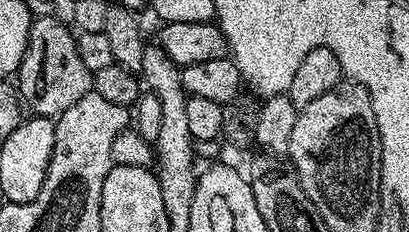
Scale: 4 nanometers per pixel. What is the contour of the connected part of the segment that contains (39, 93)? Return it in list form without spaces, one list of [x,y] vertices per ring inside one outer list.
[[[35,16],[30,25],[30,37],[26,41],[26,53],[18,72],[18,94],[33,116],[59,117],[74,101],[82,101],[93,90],[94,72],[82,65],[78,53],[77,36],[73,28],[54,17]]]

